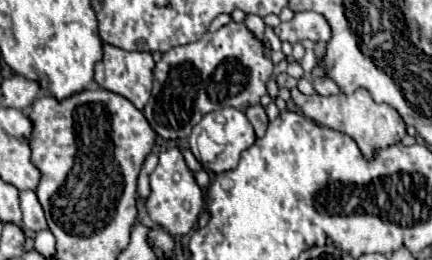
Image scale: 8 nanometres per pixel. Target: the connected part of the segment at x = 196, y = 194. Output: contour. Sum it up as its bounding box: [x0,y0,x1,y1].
[146,148,204,236]

